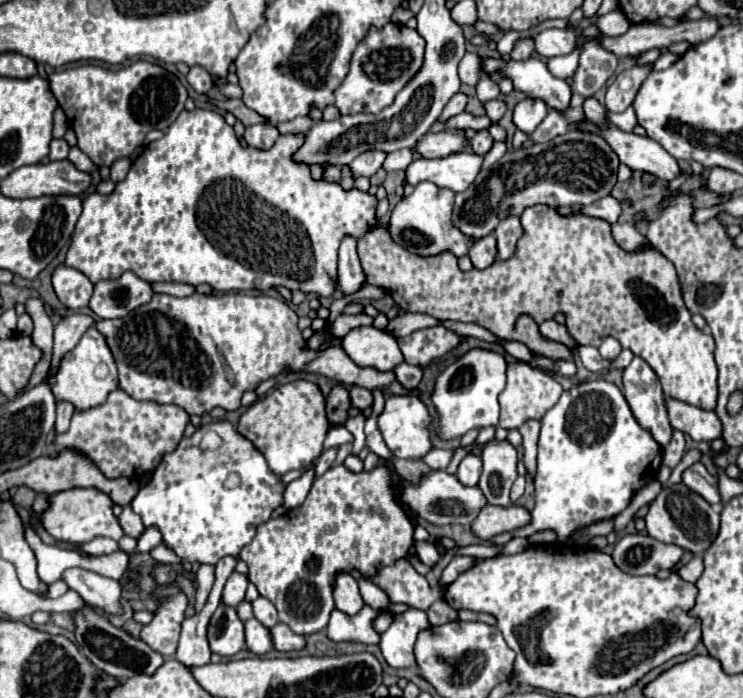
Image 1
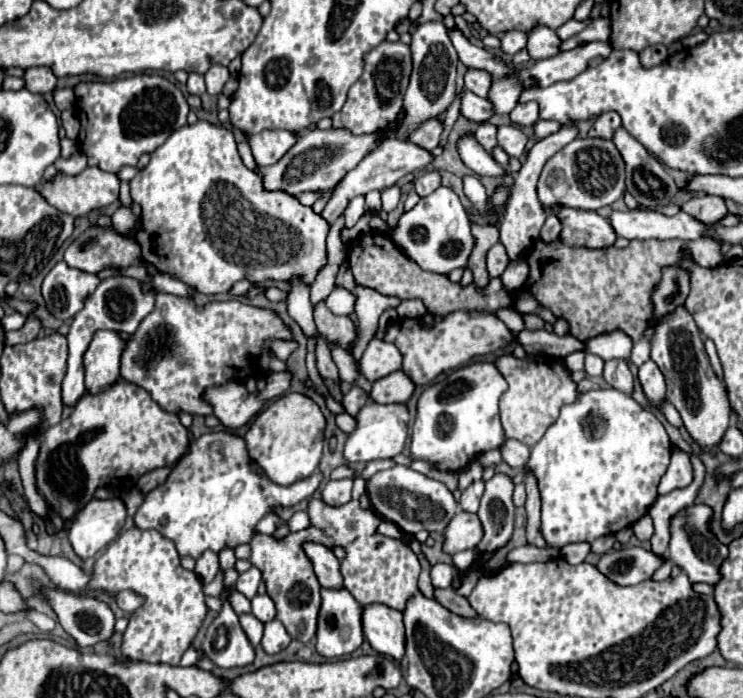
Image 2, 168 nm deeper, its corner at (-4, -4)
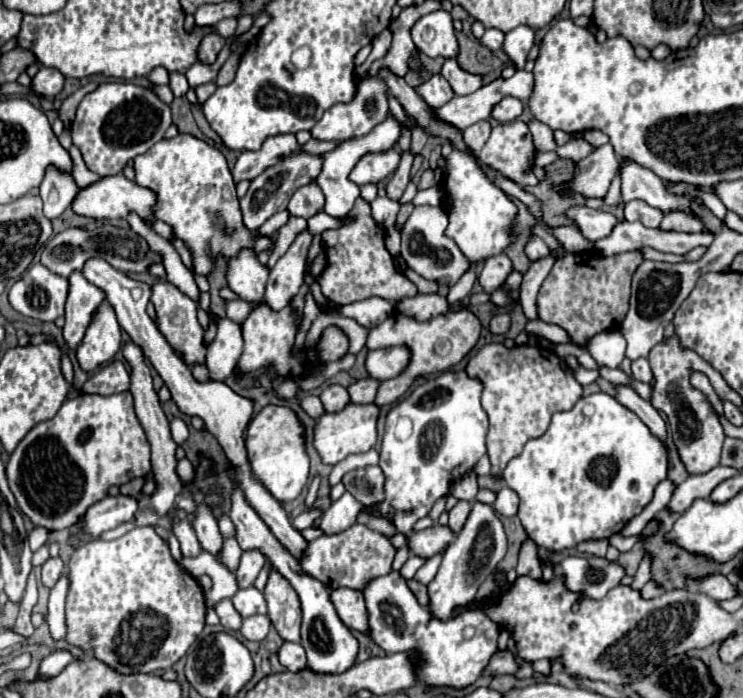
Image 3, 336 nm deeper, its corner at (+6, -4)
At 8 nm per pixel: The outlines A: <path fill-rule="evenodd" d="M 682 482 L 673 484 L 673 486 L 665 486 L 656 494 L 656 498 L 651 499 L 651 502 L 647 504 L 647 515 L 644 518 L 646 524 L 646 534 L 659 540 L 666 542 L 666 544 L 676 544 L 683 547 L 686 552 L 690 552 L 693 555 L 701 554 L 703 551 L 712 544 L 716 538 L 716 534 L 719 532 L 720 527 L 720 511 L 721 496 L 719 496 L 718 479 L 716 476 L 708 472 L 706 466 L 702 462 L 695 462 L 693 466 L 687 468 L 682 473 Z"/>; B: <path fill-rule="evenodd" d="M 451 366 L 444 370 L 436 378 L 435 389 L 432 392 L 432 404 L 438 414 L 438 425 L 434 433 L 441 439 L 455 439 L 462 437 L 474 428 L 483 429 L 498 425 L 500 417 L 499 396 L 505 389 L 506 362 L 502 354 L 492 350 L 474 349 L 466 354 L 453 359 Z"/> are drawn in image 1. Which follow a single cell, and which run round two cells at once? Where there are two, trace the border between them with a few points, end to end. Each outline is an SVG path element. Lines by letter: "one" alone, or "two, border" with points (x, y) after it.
A: two, border (682, 482), (700, 495), (718, 508)
B: one

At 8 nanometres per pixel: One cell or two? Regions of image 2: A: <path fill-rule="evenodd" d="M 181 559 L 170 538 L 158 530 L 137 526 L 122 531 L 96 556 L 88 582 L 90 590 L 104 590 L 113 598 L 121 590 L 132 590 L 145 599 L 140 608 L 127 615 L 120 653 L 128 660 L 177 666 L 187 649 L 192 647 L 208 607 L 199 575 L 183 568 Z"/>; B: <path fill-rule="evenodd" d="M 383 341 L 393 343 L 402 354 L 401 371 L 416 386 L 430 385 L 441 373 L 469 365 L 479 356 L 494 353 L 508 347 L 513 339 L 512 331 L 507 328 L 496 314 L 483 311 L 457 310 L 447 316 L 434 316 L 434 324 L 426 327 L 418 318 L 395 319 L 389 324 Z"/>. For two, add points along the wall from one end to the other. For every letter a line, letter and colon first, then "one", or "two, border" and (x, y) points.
A: one
B: one

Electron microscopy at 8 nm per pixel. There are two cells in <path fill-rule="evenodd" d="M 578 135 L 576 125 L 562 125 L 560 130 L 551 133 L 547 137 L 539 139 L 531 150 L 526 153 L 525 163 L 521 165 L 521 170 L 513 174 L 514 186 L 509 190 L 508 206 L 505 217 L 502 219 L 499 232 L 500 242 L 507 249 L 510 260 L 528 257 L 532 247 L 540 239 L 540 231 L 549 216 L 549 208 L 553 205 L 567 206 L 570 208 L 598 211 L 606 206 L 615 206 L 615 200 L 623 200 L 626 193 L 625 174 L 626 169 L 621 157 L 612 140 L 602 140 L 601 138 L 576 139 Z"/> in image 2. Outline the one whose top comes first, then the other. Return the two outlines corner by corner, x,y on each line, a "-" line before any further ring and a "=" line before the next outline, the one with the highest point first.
562,125
560,130
554,134
551,133
547,137
539,139
531,150
528,150
528,153
526,153
525,163
521,165
521,170
513,174
512,179
514,179
515,184
512,186
512,189
509,190
510,197
508,197
506,214
498,228
500,232
500,242
503,243
503,246
507,249
507,255
510,260
528,257
530,251
532,251
532,247
534,247
540,239
540,231
550,213
549,209
542,206
537,193
537,184
542,168
544,168
549,158
557,154
557,152
567,146
569,142
575,140
577,135
576,125
=
591,137
575,139
562,150
559,150
552,158
549,158
542,168
537,184
539,201
546,209
553,205
560,205
581,210
598,211
606,206
615,206
615,200
621,202
626,193
625,174
623,157
621,157
621,153
612,140

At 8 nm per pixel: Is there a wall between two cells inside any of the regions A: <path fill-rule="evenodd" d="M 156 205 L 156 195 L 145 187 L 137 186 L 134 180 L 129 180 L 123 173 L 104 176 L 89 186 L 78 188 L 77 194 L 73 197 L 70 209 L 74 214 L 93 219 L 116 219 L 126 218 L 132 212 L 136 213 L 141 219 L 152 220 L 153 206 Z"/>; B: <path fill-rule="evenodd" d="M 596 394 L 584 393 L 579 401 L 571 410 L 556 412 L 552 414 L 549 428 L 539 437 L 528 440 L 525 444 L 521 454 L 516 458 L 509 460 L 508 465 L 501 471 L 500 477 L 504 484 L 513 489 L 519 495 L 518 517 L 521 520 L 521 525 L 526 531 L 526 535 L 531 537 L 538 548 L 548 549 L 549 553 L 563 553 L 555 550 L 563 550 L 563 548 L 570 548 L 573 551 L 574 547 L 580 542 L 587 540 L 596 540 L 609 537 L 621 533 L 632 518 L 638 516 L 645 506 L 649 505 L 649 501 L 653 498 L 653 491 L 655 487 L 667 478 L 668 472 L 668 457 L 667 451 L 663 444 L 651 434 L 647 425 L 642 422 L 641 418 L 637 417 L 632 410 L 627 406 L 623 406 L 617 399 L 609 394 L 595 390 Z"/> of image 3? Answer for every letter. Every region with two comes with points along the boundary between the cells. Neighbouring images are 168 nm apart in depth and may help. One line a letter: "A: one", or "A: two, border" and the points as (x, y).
A: one
B: one

